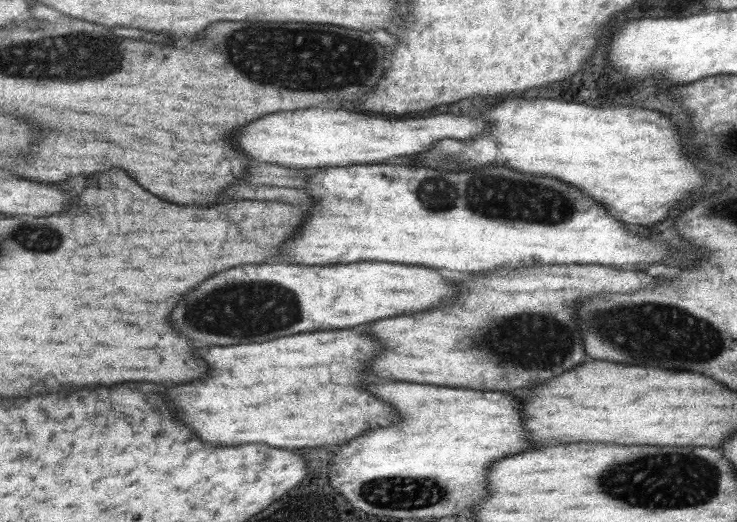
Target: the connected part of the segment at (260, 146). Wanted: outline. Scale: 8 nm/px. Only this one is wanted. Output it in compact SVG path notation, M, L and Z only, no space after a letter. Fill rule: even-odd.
M296 110L296 112L278 112L278 114L268 114L268 118L260 118L240 132L238 140L228 140L236 142L238 146L234 149L244 150L248 158L260 160L268 164L276 164L295 169L318 169L338 166L350 166L360 164L382 163L390 158L398 160L408 159L412 154L424 152L434 144L443 144L449 139L468 140L476 138L484 132L488 132L488 122L482 118L474 116L450 116L450 114L440 114L440 116L430 116L430 118L408 118L408 120L386 120L386 118L374 118L350 110Z

